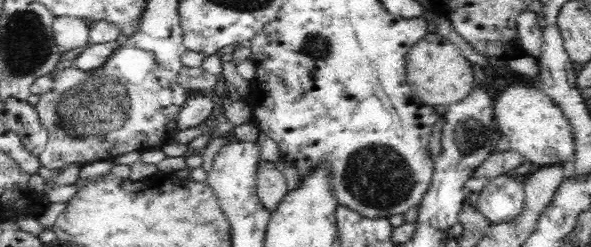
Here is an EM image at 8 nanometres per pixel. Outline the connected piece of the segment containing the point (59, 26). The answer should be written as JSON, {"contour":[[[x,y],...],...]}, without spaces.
{"contour":[[[57,17],[52,24],[57,46],[62,50],[73,50],[89,44],[89,27],[81,18]]]}

